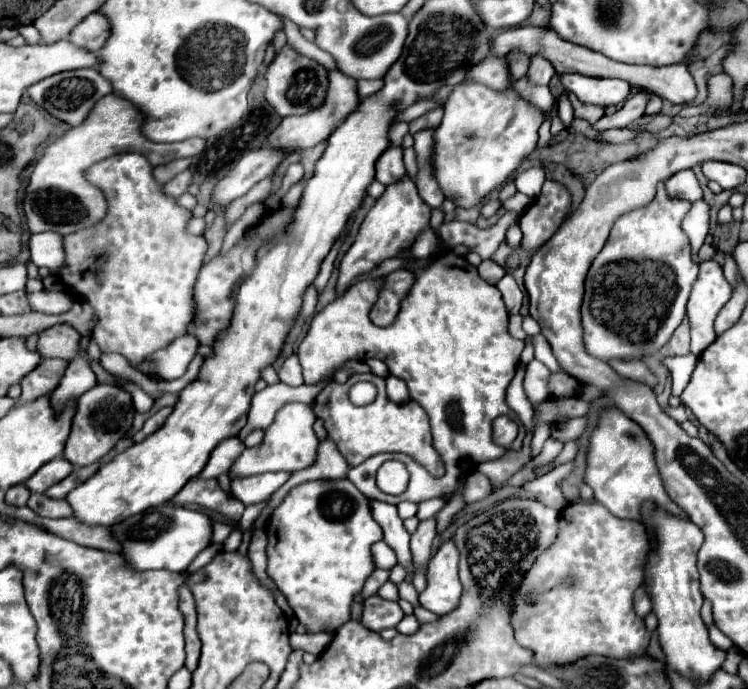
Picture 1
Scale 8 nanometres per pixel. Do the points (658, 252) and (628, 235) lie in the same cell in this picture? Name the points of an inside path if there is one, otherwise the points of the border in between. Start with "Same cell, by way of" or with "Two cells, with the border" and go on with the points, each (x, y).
Same cell, by way of (643, 244)

